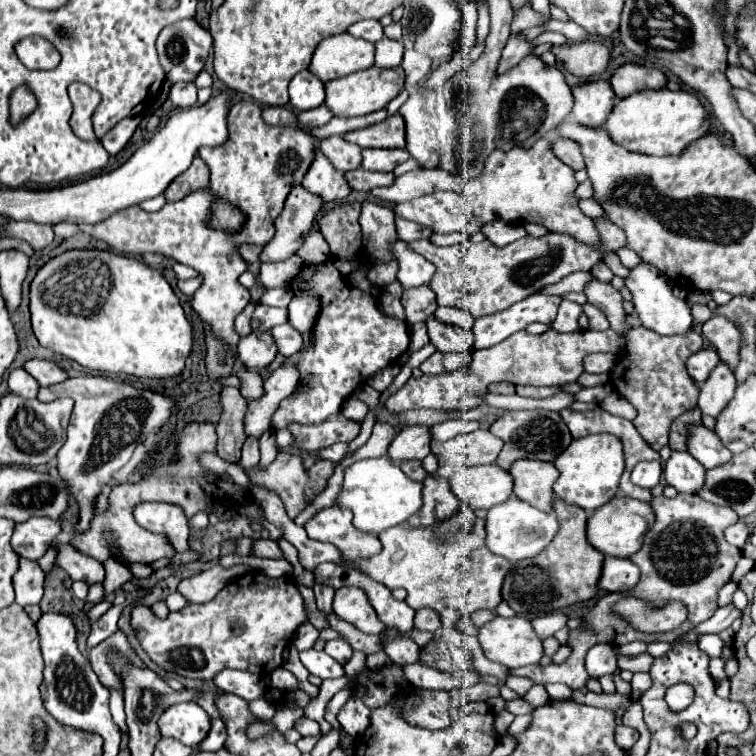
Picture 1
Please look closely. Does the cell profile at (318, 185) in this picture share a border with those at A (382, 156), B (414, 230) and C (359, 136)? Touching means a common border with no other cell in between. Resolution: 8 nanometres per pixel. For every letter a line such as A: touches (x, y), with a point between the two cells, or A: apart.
A: apart
B: apart
C: apart

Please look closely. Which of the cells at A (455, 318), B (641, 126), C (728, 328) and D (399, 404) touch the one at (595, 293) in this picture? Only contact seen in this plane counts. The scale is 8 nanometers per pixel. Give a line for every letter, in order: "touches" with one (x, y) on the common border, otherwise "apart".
A: apart
B: apart
C: apart
D: touches (616, 331)

